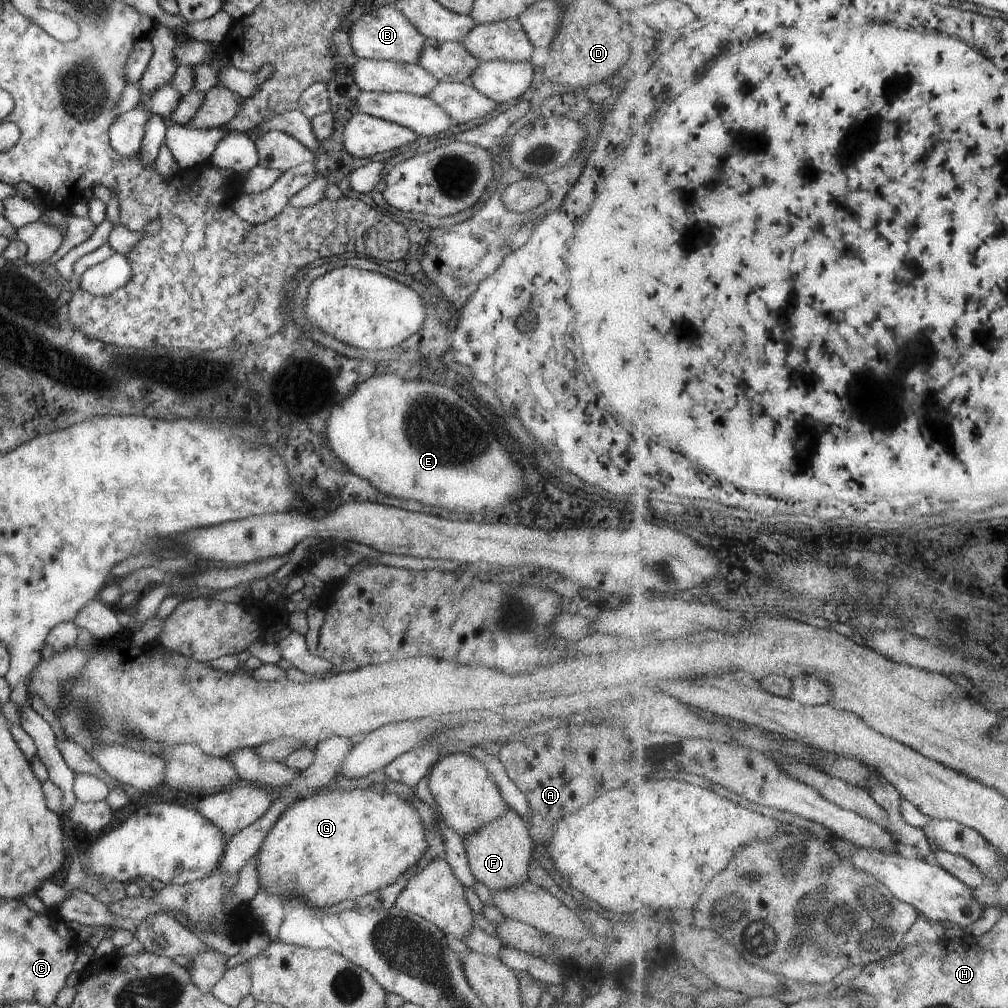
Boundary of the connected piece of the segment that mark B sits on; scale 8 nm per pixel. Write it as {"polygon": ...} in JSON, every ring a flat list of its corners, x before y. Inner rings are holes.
{"polygon":[[392,4,378,7,363,13,356,21,351,21,347,27,347,36,355,57,379,61,395,61,397,63,417,64,424,47,425,37,401,14]]}

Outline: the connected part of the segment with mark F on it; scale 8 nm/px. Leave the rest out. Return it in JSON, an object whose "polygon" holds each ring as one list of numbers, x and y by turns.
{"polygon":[[505,809,495,820,489,821,475,832,469,833,463,840,462,845,466,852,469,872,475,881,484,884,489,892,507,887,514,887,528,878,528,862,532,856,533,842,528,835,527,824,514,810]]}

